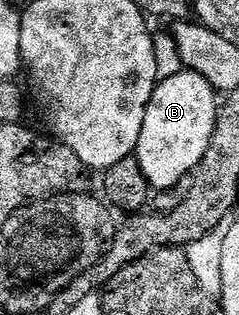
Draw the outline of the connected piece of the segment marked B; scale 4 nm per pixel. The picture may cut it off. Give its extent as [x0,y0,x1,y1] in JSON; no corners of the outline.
[136,71,220,190]

